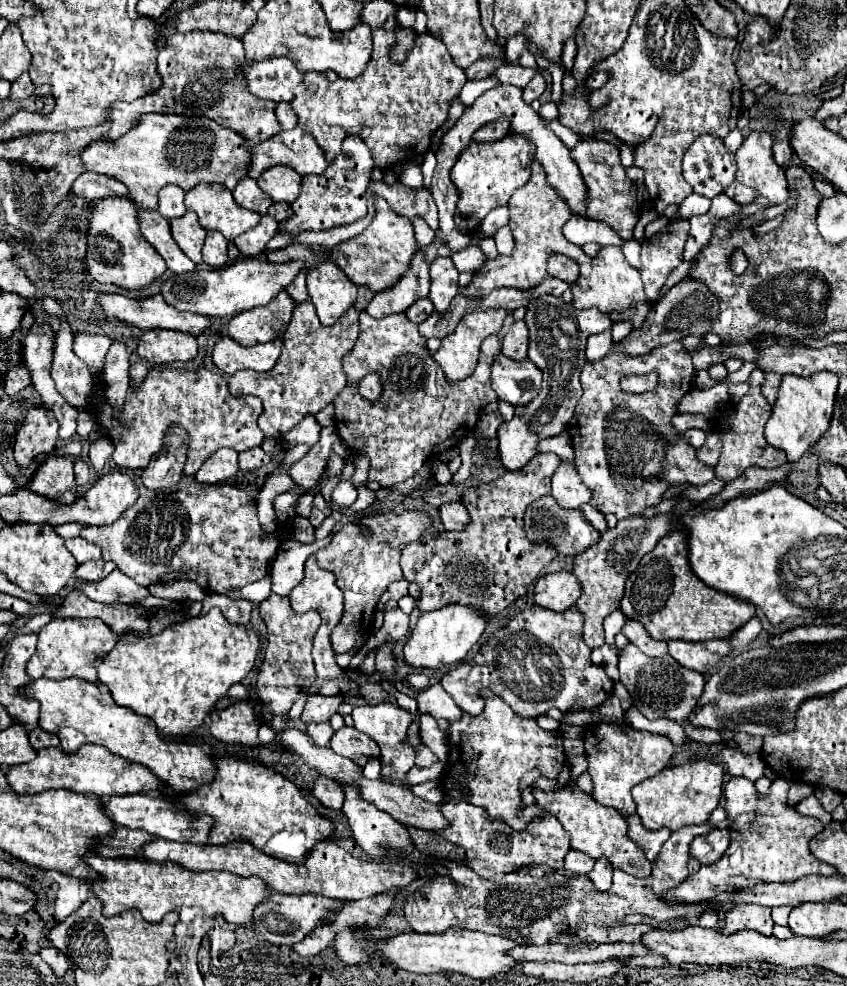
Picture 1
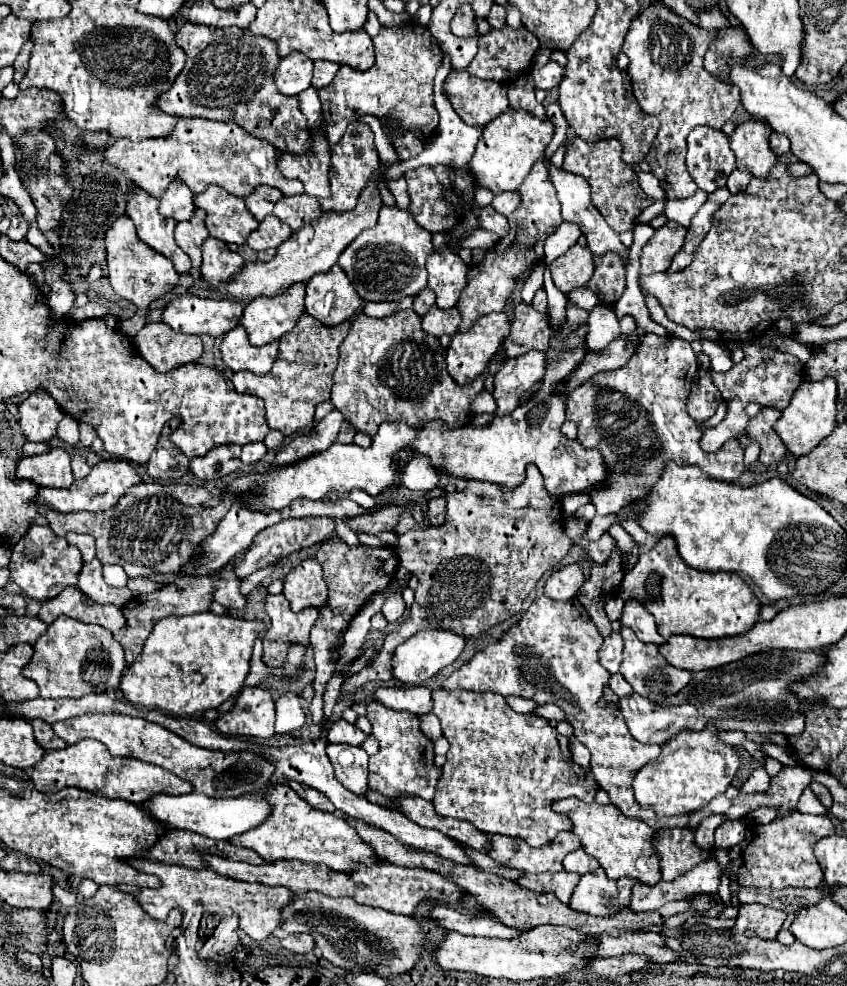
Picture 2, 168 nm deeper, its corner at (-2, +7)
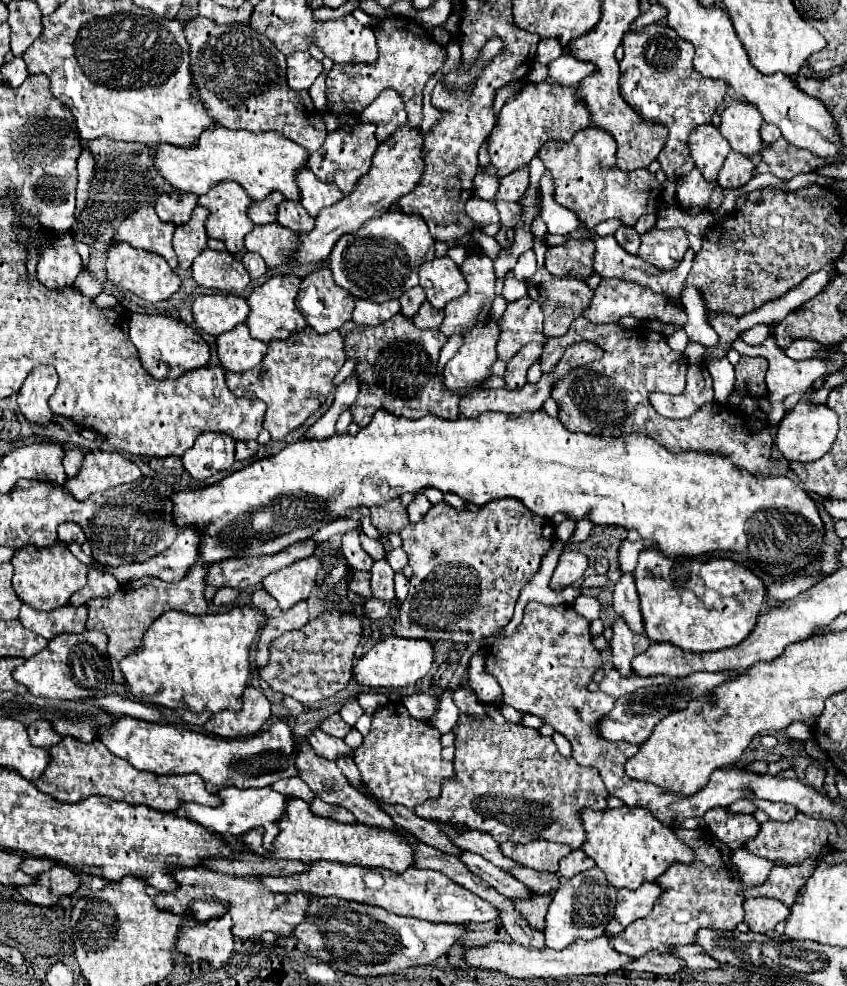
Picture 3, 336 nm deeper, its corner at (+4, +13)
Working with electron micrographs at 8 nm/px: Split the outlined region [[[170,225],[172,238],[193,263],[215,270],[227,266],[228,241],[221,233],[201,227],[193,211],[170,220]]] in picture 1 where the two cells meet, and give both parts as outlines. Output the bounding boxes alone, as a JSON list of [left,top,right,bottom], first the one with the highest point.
[[170,211,207,265],[202,231,229,270]]

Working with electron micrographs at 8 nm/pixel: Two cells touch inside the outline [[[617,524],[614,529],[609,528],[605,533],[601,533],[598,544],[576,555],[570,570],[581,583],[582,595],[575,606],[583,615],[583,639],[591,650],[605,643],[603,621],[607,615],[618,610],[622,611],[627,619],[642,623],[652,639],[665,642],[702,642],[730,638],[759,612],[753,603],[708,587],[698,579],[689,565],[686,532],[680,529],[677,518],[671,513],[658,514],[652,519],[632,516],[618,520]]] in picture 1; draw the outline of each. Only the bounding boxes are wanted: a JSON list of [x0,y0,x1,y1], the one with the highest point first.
[[570,513,680,650],[620,529,758,641]]

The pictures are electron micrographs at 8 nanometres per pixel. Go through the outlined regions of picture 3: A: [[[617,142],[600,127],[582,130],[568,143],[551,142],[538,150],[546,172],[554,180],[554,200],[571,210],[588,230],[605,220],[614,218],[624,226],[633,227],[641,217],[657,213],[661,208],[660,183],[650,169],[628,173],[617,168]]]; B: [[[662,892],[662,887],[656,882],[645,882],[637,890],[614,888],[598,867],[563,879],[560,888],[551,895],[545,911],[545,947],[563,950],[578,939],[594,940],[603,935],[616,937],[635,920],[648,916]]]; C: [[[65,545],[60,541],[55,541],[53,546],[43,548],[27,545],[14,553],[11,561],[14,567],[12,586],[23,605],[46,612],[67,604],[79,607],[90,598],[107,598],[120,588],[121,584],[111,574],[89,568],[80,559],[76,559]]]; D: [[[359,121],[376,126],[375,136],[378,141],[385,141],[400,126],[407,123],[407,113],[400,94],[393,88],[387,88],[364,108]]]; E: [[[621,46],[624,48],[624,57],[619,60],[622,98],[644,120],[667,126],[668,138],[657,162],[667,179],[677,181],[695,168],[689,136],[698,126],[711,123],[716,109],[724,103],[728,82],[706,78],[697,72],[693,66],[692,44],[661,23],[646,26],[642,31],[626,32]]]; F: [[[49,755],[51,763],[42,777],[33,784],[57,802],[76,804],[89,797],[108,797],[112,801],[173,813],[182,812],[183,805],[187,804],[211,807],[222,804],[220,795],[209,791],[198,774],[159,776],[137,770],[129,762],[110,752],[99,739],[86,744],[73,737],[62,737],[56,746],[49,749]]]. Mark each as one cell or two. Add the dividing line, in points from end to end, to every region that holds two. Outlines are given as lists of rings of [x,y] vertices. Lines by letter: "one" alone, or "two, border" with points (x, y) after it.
A: one
B: two, border (617, 889), (614, 913), (604, 927), (604, 934)
C: two, border (90, 568), (87, 571), (83, 587), (78, 589), (69, 598), (69, 603)
D: one
E: one
F: one

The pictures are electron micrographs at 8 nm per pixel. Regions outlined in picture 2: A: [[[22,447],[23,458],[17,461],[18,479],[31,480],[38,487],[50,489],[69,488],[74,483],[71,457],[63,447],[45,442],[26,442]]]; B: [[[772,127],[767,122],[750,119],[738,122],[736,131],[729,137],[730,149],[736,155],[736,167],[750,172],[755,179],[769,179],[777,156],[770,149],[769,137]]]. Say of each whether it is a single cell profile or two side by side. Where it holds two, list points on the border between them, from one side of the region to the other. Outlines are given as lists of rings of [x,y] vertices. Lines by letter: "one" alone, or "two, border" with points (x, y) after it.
A: two, border (52, 445), (43, 453), (28, 455), (23, 458)
B: one

